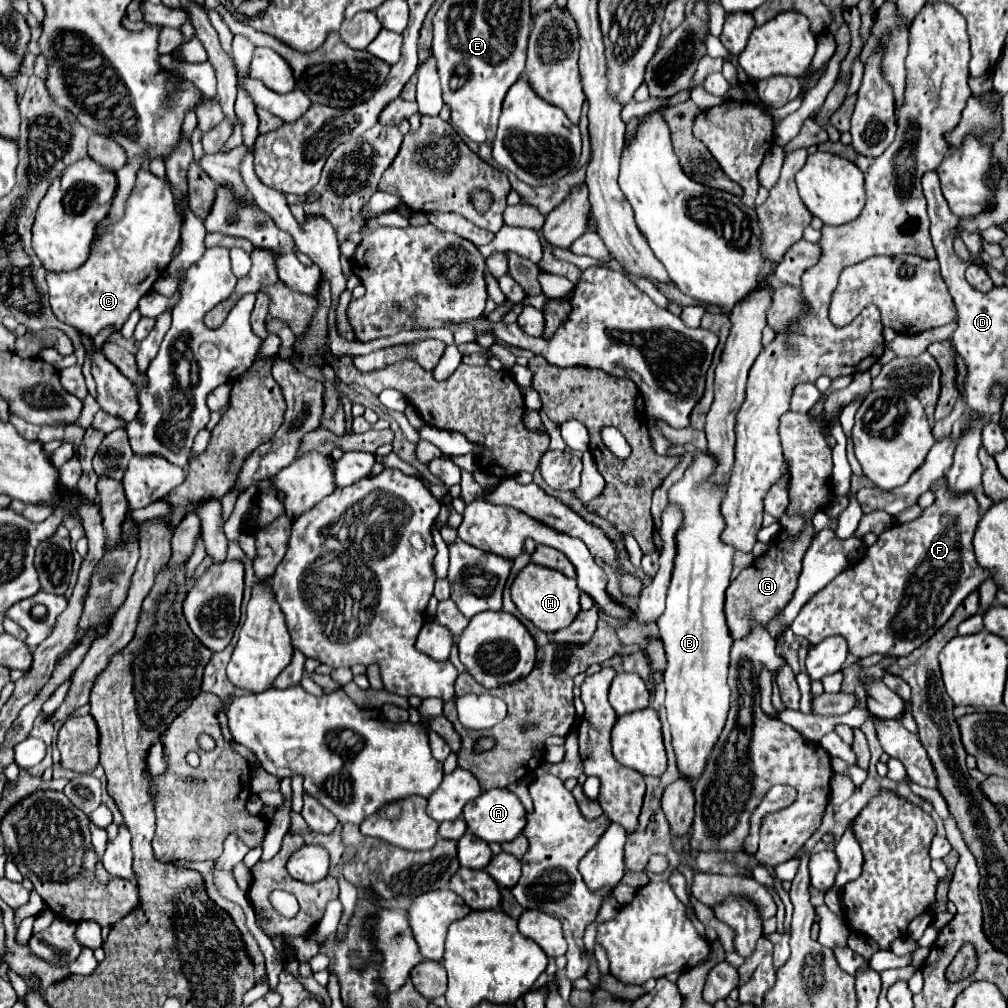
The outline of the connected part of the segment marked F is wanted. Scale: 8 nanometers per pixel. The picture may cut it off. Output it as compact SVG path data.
M946 478L936 480L930 486L930 492L936 494L930 508L924 508L912 522L894 524L884 530L878 536L878 542L866 546L866 552L858 562L848 566L848 570L842 570L828 586L824 586L824 590L816 592L808 604L802 606L790 626L794 634L806 638L814 646L828 636L842 636L854 656L870 656L874 652L886 656L896 656L894 652L898 652L900 656L908 656L946 624L958 604L990 578L990 572L976 562L972 550L972 536L980 520L980 508L974 494L948 494Z

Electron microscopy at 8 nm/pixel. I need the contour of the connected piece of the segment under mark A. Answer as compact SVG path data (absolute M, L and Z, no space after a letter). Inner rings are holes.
M508 788L482 792L464 806L462 816L468 828L486 842L510 842L526 826L526 810Z

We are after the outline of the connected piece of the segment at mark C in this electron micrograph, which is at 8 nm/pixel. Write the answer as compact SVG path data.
M140 170L136 188L126 202L124 218L104 230L84 266L64 274L46 274L56 318L88 336L96 336L110 324L122 328L130 312L138 306L138 300L152 290L170 264L172 252L180 242L180 228L182 218L178 216L168 182L148 170Z

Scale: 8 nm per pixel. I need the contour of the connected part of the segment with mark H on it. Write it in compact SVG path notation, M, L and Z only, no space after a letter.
M530 562L528 566L524 566L518 572L518 576L512 582L510 592L512 592L512 602L516 604L520 614L526 616L536 628L540 628L540 630L544 630L548 634L572 624L572 620L580 612L580 604L578 604L580 590L576 586L576 580L566 578L558 570L538 566L534 562Z

